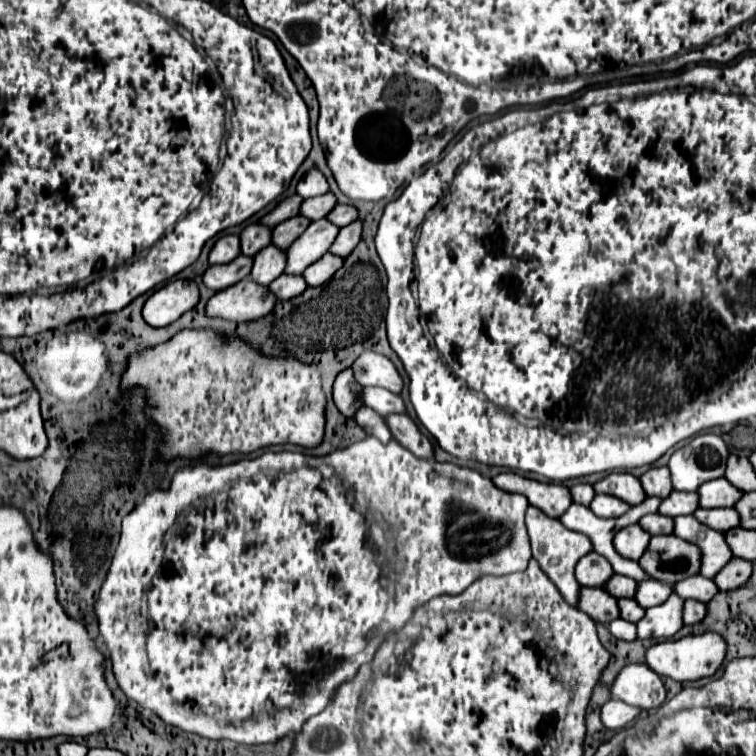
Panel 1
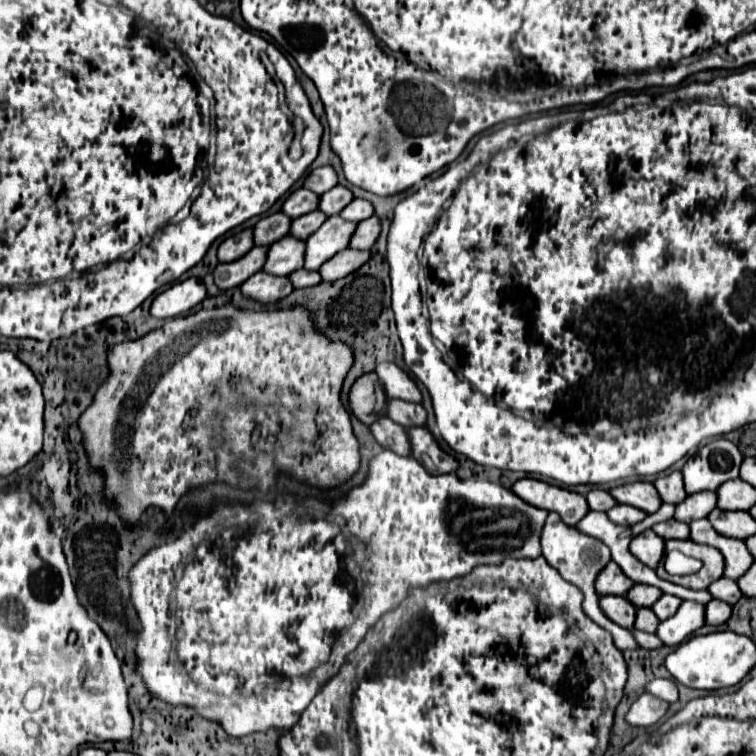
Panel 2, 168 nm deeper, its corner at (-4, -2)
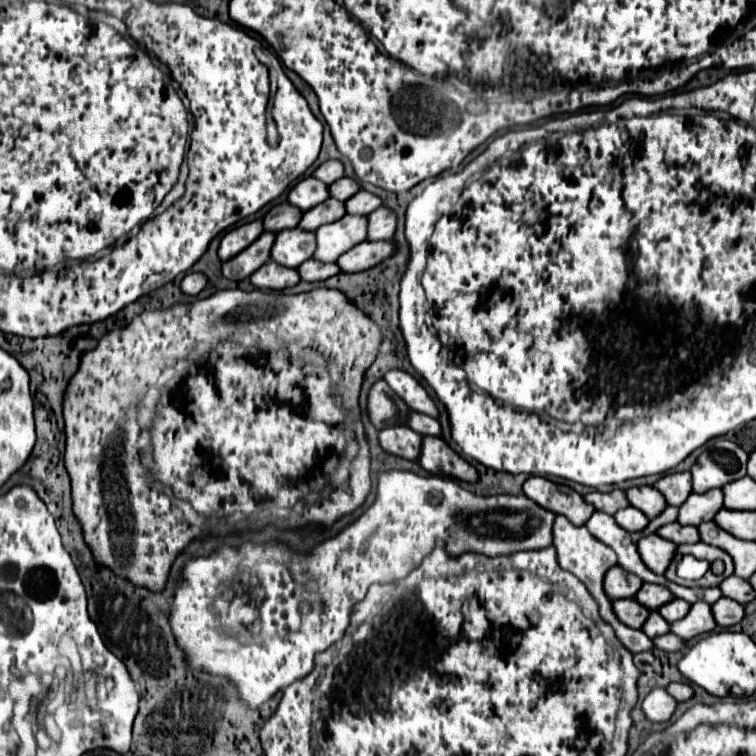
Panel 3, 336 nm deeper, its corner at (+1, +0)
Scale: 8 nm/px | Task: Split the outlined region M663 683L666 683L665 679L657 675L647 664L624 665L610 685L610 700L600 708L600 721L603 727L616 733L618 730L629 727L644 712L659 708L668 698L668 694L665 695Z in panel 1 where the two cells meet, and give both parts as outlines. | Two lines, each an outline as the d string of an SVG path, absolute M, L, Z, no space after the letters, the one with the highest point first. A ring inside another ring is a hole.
M629 663L620 669L619 674L612 681L610 685L610 699L623 701L623 704L640 708L643 712L650 712L655 708L659 708L668 698L668 694L665 695L663 683L666 683L665 679L657 675L647 664Z
M610 699L600 708L600 721L603 727L616 733L618 730L629 727L643 713L640 708L623 704L623 701Z

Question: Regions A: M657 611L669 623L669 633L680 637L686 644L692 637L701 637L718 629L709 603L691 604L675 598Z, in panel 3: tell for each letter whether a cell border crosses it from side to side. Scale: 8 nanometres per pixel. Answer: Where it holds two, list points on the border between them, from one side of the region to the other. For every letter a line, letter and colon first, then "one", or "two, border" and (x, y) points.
A: two, border (691, 604), (684, 616), (669, 624)

